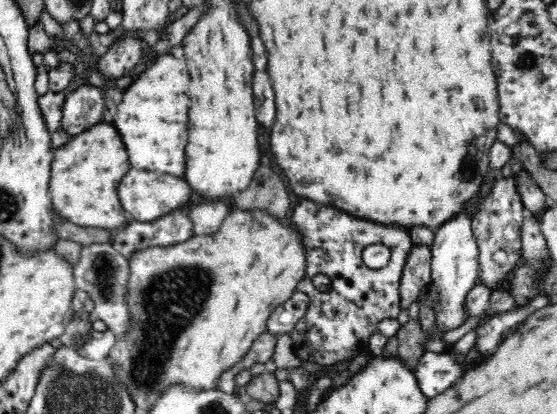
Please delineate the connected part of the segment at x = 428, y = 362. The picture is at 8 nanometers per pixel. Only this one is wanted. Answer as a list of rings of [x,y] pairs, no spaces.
[[[451,346],[445,352],[434,353],[425,351],[420,358],[417,368],[414,370],[419,388],[427,397],[435,397],[441,391],[445,391],[449,385],[453,385],[459,377],[465,365],[458,362],[456,357],[452,355]]]

